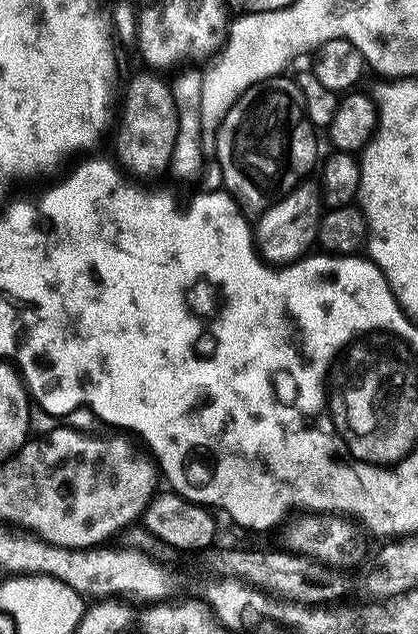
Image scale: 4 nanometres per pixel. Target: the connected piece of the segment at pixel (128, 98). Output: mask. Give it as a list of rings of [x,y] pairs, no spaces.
[[[145,70],[149,72],[139,72],[127,84],[127,94],[123,98],[123,122],[119,126],[119,133],[115,136],[114,155],[118,161],[128,170],[133,170],[138,177],[155,176],[158,172],[167,172],[171,167],[173,158],[173,146],[177,141],[178,110],[174,105],[171,85],[167,80],[163,81],[158,71]]]

